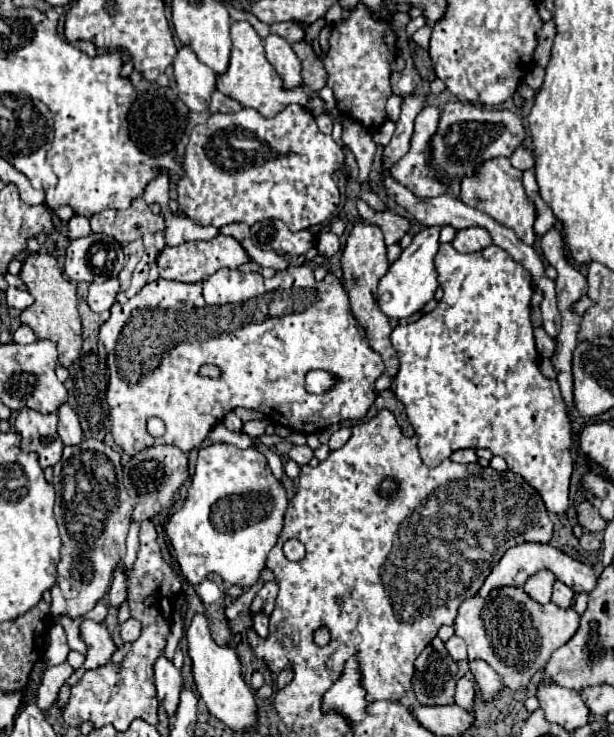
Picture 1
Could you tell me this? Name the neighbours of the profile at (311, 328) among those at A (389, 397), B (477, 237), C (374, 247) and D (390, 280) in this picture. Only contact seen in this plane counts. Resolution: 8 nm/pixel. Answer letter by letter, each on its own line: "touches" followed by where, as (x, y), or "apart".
A: touches (370, 406)
B: apart
C: touches (363, 328)
D: apart

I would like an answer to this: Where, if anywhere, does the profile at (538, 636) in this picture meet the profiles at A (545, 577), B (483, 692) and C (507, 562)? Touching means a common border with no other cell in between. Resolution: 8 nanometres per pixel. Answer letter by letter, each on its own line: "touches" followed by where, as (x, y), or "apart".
A: touches (533, 598)
B: touches (491, 667)
C: touches (498, 586)

